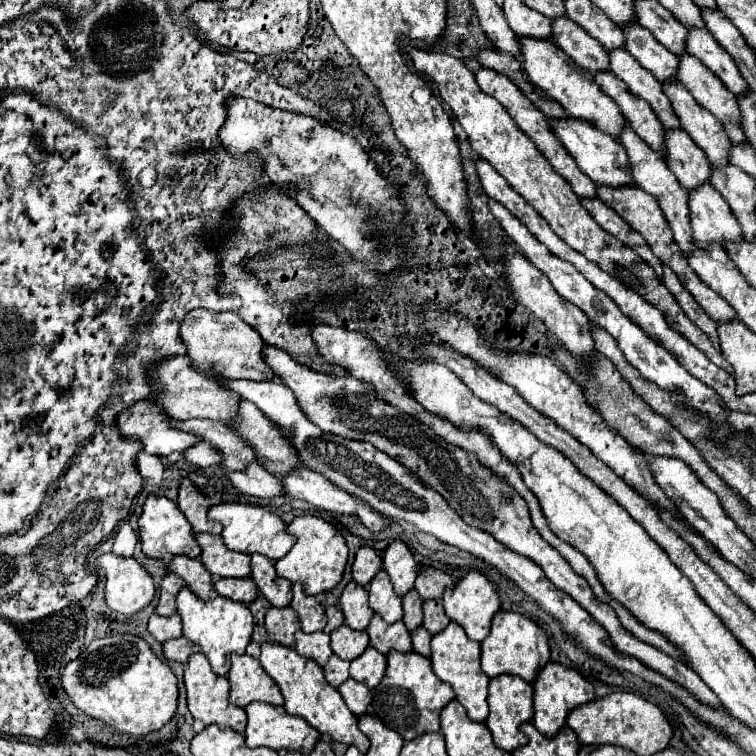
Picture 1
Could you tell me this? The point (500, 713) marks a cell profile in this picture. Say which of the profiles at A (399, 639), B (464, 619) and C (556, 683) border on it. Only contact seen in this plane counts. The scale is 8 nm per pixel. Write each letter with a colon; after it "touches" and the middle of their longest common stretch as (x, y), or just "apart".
A: apart
B: apart
C: touches (532, 702)

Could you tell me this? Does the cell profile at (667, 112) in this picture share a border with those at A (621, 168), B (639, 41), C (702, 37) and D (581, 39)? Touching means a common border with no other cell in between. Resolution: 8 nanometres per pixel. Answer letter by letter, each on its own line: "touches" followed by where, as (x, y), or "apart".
A: apart
B: touches (643, 66)
C: apart
D: touches (609, 60)

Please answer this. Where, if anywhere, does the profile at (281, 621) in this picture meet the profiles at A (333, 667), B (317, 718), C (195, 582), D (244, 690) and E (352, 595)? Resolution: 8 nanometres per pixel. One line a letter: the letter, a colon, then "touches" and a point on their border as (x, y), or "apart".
A: apart
B: touches (281, 644)
C: apart
D: apart
E: apart

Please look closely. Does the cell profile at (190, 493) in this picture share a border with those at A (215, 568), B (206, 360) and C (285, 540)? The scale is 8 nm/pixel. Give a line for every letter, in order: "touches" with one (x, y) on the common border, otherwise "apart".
A: touches (208, 532)
B: apart
C: touches (214, 520)

